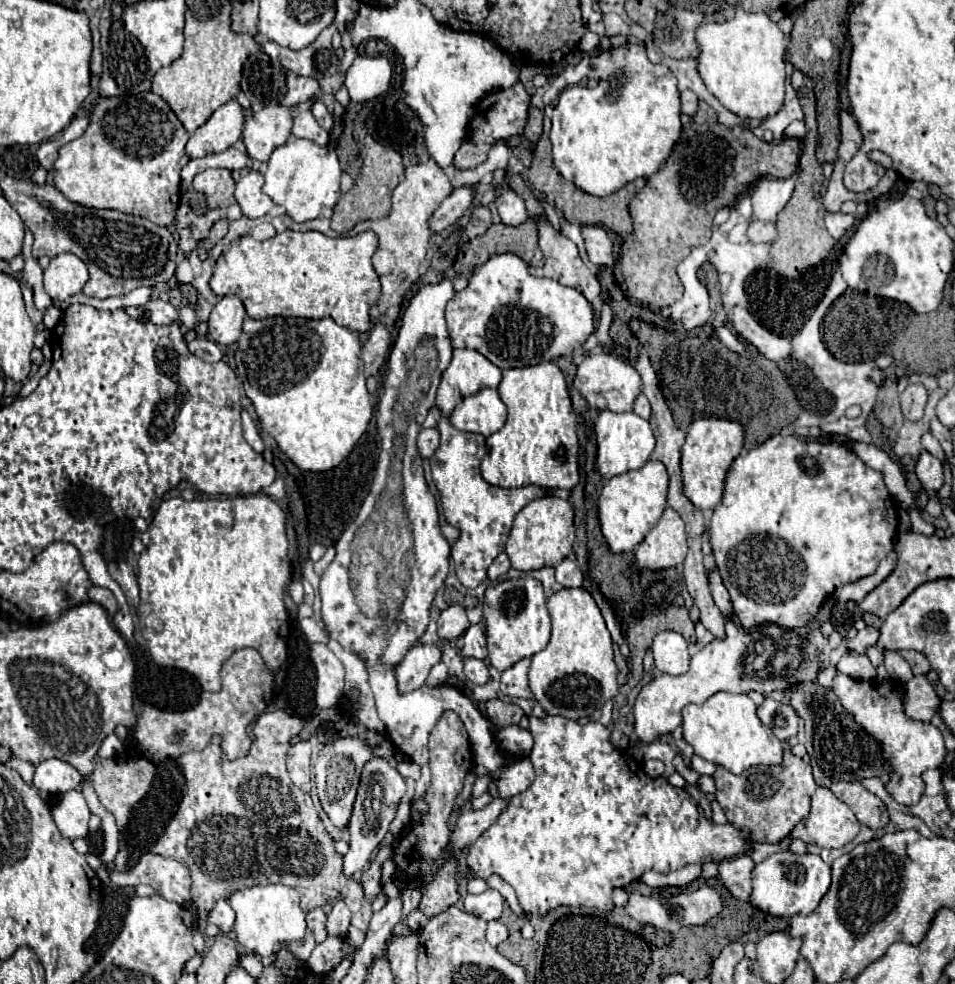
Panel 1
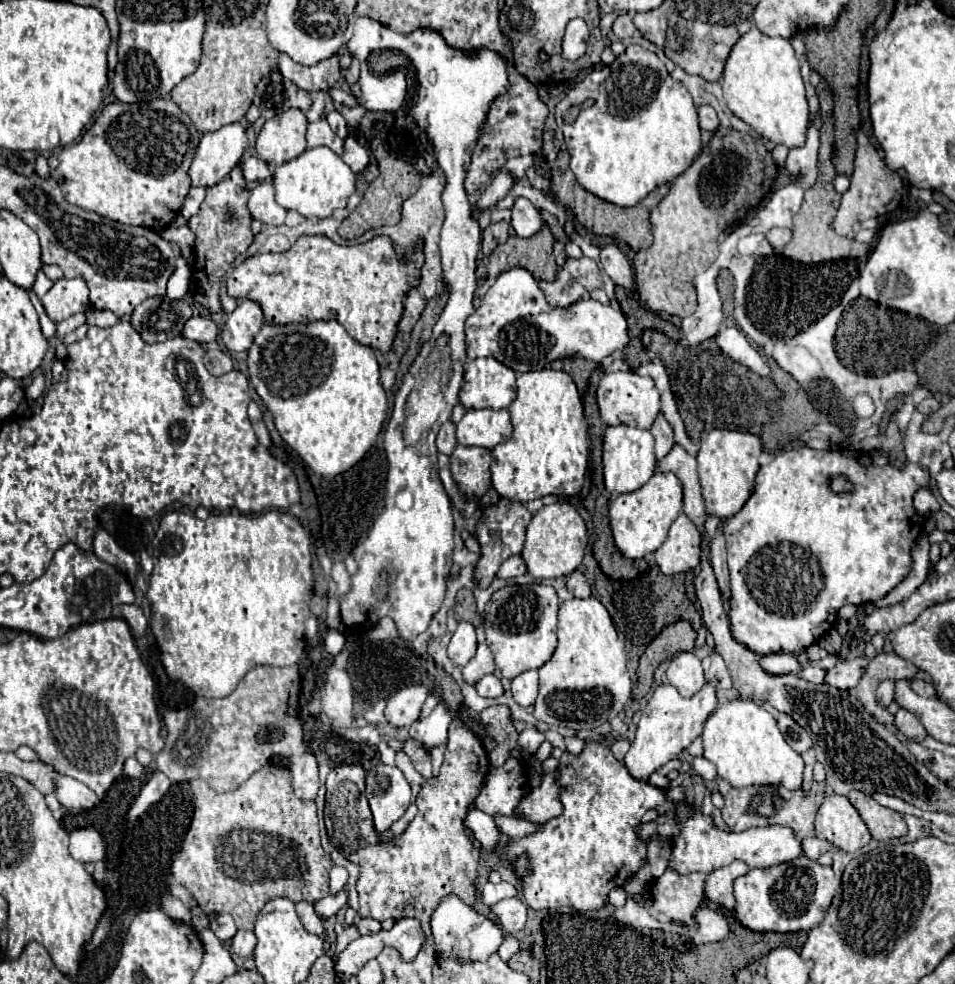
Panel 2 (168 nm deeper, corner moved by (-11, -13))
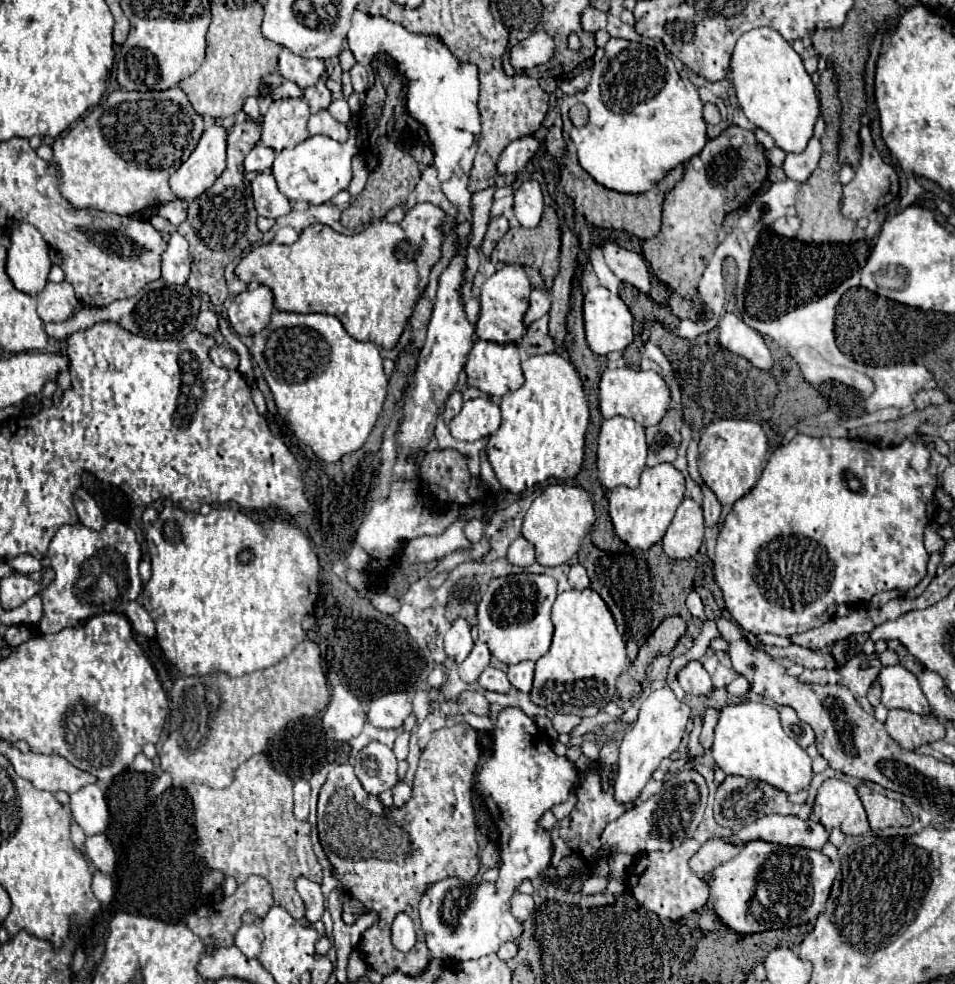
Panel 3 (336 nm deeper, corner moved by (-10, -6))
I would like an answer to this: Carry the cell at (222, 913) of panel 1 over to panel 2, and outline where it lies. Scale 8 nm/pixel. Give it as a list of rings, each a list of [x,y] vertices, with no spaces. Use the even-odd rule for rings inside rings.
[[[238,930],[236,936],[232,938],[230,942],[230,950],[242,958],[246,956],[252,956],[252,950],[254,950],[254,942],[256,942],[256,936],[252,930]]]

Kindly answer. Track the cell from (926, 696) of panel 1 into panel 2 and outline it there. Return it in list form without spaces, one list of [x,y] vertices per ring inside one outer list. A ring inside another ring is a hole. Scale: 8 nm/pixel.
[[[900,708],[900,710],[896,712],[894,726],[896,726],[896,730],[898,730],[900,734],[904,734],[908,740],[920,742],[920,740],[924,740],[924,738],[928,736],[928,732],[926,732],[926,728],[922,726],[922,722],[918,720],[918,716],[912,714],[910,710],[904,710],[904,708]]]

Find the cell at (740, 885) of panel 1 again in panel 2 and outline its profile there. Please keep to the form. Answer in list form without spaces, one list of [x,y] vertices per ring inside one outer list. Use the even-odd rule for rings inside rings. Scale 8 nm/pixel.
[[[736,860],[730,866],[724,866],[724,868],[718,868],[718,870],[710,872],[708,880],[706,880],[706,888],[704,888],[706,896],[716,904],[720,904],[728,910],[734,910],[736,908],[736,898],[734,898],[732,884],[734,884],[736,878],[744,876],[748,870],[750,868],[744,862]]]

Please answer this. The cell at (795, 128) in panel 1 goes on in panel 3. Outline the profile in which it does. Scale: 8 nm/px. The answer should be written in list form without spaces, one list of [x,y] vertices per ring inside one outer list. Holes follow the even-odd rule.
[[[817,137],[811,139],[811,143],[807,145],[807,149],[799,155],[793,155],[789,153],[785,163],[783,163],[783,169],[785,169],[785,175],[793,181],[799,181],[803,183],[805,179],[809,179],[809,175],[815,171],[817,163],[821,159],[821,143]]]

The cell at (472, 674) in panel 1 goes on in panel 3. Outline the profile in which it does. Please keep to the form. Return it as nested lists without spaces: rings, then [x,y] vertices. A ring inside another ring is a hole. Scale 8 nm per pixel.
[[[487,667],[481,677],[479,677],[479,685],[487,691],[497,691],[497,693],[507,693],[511,689],[511,683],[505,675],[505,671],[495,669],[495,667]]]

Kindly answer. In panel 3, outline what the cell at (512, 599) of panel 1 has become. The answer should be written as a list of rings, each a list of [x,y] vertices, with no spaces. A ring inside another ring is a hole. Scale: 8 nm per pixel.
[[[507,575],[493,579],[477,607],[479,639],[487,643],[489,651],[503,663],[513,665],[521,661],[537,661],[549,651],[553,637],[551,607],[557,595],[557,581],[549,575]]]

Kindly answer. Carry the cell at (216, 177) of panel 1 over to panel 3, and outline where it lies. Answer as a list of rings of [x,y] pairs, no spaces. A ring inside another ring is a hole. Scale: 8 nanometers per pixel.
[[[245,119],[235,123],[227,131],[227,167],[219,175],[219,179],[209,187],[203,195],[199,195],[191,205],[185,223],[177,227],[177,231],[187,239],[189,243],[189,255],[191,255],[191,277],[187,285],[193,291],[207,293],[211,303],[221,307],[223,301],[229,297],[229,289],[225,283],[225,267],[241,255],[247,247],[257,243],[263,233],[257,229],[257,211],[253,207],[251,199],[251,187],[245,179],[243,171],[243,159],[245,155],[257,145],[261,137],[261,125],[257,121]]]

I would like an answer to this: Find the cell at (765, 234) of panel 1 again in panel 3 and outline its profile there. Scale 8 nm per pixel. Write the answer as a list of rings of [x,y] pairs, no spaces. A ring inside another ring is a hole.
[[[781,217],[771,227],[783,237],[795,237],[799,231],[799,225],[801,225],[799,217]]]

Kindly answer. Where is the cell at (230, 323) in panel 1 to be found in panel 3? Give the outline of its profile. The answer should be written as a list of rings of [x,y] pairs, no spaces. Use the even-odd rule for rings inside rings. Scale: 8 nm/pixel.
[[[257,285],[233,299],[231,307],[227,309],[227,319],[237,335],[249,337],[269,325],[273,311],[273,291],[267,285]]]

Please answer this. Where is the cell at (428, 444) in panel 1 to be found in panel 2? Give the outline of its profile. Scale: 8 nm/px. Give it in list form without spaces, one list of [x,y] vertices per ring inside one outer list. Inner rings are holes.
[[[446,420],[446,422],[440,426],[440,432],[438,432],[438,436],[436,436],[436,448],[438,448],[440,454],[450,456],[452,450],[456,448],[456,434],[454,434],[454,430],[456,430],[456,426],[454,426],[450,420]]]

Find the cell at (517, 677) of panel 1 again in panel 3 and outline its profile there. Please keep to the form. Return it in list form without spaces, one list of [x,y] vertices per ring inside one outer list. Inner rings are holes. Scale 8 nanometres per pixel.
[[[521,661],[517,665],[509,665],[509,681],[515,689],[529,693],[531,691],[531,681],[533,681],[533,667],[535,661]]]

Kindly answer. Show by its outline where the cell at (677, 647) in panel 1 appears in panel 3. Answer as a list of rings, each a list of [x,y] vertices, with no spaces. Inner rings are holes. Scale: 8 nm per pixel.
[[[691,661],[685,669],[681,669],[677,681],[687,695],[707,695],[713,689],[711,677],[699,661]]]

